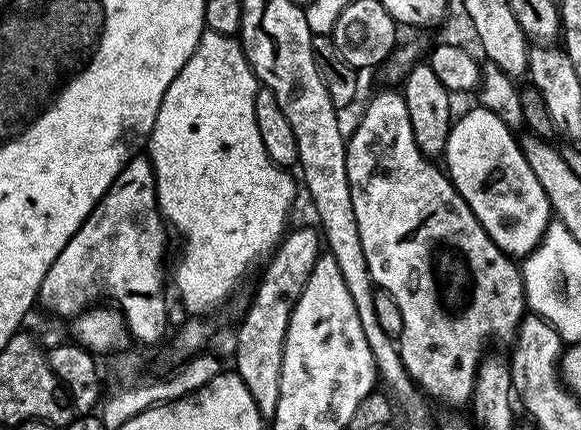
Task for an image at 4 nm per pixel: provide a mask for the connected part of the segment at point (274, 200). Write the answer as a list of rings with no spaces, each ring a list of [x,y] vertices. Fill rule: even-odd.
[[[205,29],[204,35],[198,40],[190,60],[174,76],[170,88],[166,88],[166,96],[162,96],[162,104],[158,108],[158,116],[154,120],[152,135],[146,143],[146,157],[152,161],[152,171],[156,177],[156,203],[160,205],[160,215],[165,223],[180,237],[180,255],[176,258],[176,290],[180,293],[180,302],[189,310],[189,315],[204,316],[207,310],[220,306],[236,290],[236,285],[244,278],[244,273],[255,264],[259,263],[279,243],[286,227],[289,225],[288,213],[292,210],[292,201],[296,198],[298,182],[291,178],[289,171],[283,166],[274,164],[270,156],[266,156],[266,147],[262,144],[262,135],[258,133],[258,120],[254,120],[254,100],[258,83],[256,74],[244,55],[235,37],[219,34],[210,29]]]

